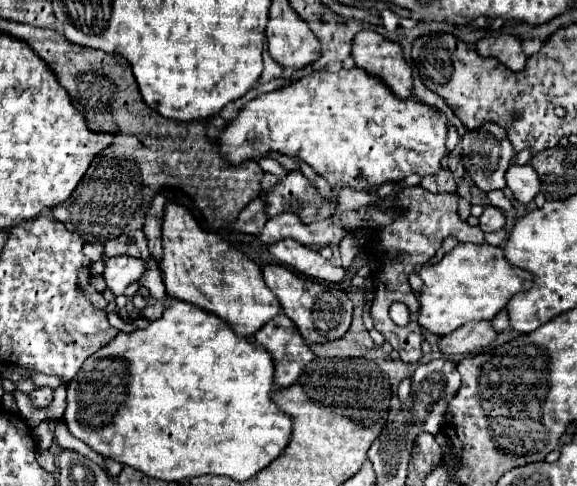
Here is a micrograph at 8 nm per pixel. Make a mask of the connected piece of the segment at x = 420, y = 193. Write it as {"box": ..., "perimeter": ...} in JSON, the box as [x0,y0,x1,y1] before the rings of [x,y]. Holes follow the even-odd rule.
{"box":[372,186,484,366],"perimeter":[[[406,186],[398,192],[394,204],[390,208],[384,206],[384,198],[376,198],[374,208],[384,214],[392,214],[392,224],[382,226],[372,236],[372,260],[376,264],[376,270],[372,272],[374,282],[374,302],[372,302],[372,318],[374,328],[392,344],[394,350],[400,352],[400,360],[404,364],[416,366],[422,358],[420,344],[424,340],[422,326],[418,324],[420,316],[420,304],[416,300],[416,294],[412,292],[408,284],[408,276],[416,266],[424,266],[440,248],[442,240],[448,236],[454,236],[458,242],[484,242],[484,232],[478,226],[470,226],[466,220],[458,216],[458,196],[456,194],[444,194],[444,192],[430,192],[422,186]],[[392,302],[404,302],[410,308],[410,324],[408,326],[396,326],[390,316],[388,308]]]}

